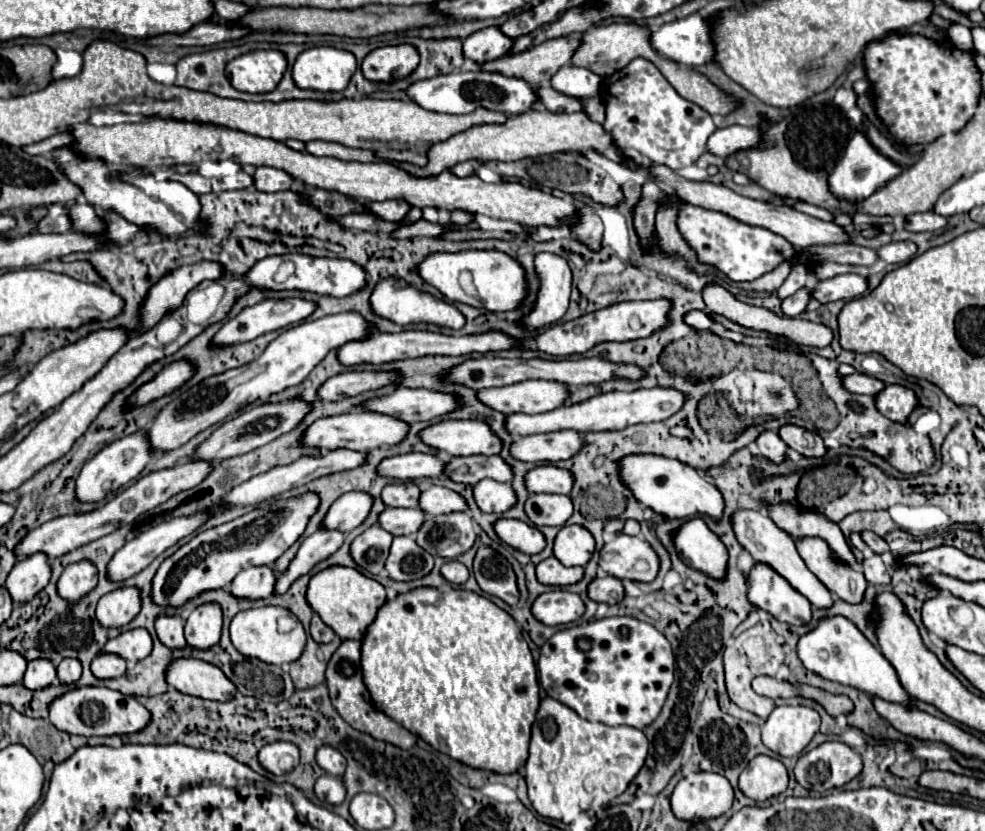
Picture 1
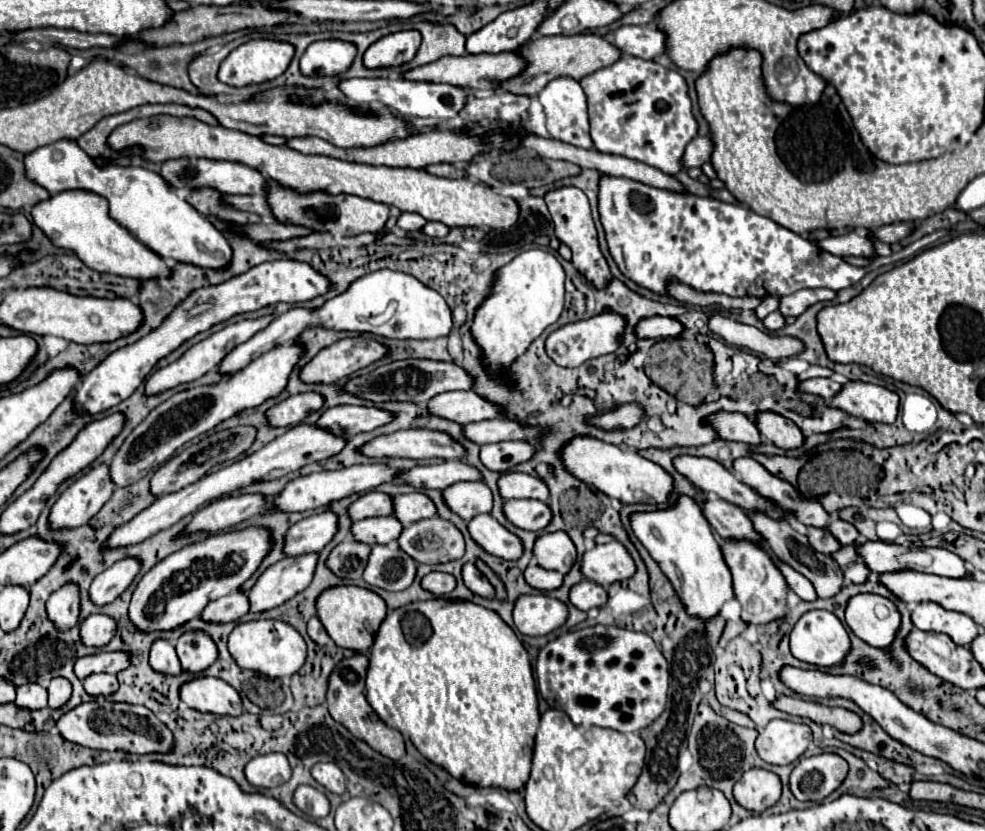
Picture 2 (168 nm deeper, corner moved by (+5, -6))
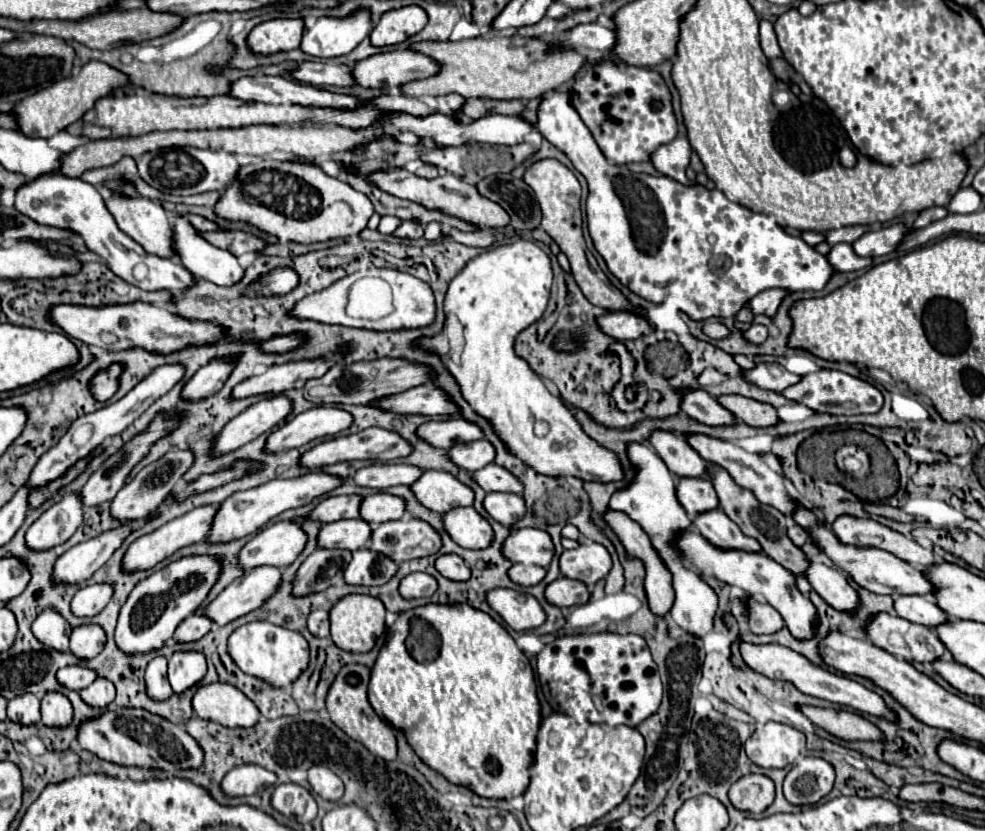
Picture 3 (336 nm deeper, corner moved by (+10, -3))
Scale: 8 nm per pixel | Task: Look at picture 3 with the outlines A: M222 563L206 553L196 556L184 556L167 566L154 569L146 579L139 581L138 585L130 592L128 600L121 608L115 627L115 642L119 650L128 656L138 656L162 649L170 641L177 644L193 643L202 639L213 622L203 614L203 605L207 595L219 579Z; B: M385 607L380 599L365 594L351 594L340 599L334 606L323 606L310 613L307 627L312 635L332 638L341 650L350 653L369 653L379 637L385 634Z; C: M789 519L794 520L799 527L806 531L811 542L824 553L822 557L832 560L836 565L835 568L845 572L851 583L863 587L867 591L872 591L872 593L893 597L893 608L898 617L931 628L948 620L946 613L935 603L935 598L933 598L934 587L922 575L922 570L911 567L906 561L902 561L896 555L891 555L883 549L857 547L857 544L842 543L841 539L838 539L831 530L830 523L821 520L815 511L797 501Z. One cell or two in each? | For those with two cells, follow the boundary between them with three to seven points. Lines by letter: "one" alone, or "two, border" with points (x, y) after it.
A: two, border (202, 607), (186, 616), (175, 627), (170, 637), (171, 640)
B: two, border (331, 606), (329, 610), (330, 637)
C: two, border (932, 596), (924, 593), (898, 594), (893, 598)

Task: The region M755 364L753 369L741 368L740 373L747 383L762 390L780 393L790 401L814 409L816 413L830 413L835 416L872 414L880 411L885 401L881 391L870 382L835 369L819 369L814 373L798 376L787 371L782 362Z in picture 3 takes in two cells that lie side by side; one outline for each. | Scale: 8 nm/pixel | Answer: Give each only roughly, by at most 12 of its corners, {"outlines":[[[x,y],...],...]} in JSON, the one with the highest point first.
{"outlines":[[[782,362],[741,368],[742,378],[762,390],[781,393],[798,383]],[[835,369],[801,375],[780,395],[816,413],[880,411],[881,391]]]}

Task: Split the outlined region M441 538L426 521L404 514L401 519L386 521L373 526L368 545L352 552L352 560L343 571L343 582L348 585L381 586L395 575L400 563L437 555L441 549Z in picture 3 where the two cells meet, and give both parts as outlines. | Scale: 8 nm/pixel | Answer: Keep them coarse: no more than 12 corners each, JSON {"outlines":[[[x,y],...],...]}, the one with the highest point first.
{"outlines":[[[404,514],[373,526],[369,549],[396,564],[437,555],[441,538]],[[369,546],[352,552],[348,585],[381,586],[399,564]]]}

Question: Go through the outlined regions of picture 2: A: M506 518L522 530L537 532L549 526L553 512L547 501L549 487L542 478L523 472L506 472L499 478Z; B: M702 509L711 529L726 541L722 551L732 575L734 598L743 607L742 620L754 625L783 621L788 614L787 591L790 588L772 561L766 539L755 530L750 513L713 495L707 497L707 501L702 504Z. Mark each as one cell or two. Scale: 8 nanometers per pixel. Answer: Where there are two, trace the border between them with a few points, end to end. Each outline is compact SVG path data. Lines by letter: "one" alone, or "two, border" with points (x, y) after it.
A: two, border (504, 500), (510, 498), (534, 498), (545, 503)
B: two, border (726, 541), (747, 540), (768, 552)

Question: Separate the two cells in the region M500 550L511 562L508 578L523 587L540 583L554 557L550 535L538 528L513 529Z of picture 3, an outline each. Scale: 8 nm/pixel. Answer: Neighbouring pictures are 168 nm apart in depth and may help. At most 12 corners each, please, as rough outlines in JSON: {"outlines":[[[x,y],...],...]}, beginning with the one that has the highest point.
{"outlines":[[[538,528],[513,529],[503,558],[548,568],[550,535]],[[513,563],[508,578],[523,587],[544,579],[547,568]]]}

